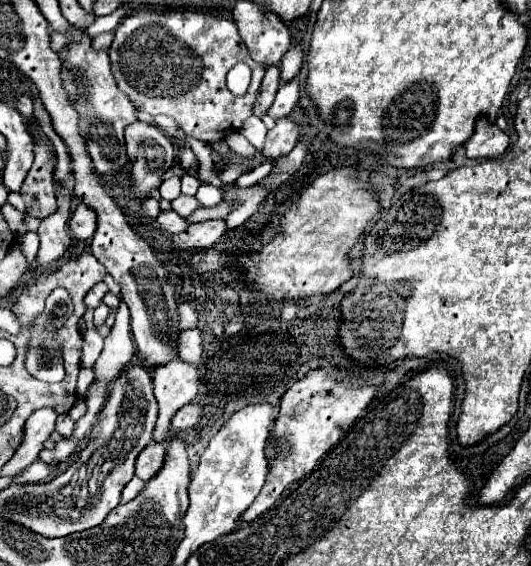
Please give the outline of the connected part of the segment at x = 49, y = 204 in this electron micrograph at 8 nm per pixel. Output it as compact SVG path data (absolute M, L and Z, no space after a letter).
M29 123L29 131L35 139L35 165L21 187L21 195L27 203L27 213L43 219L51 215L57 207L53 187L53 169L57 165L57 153L39 123Z

